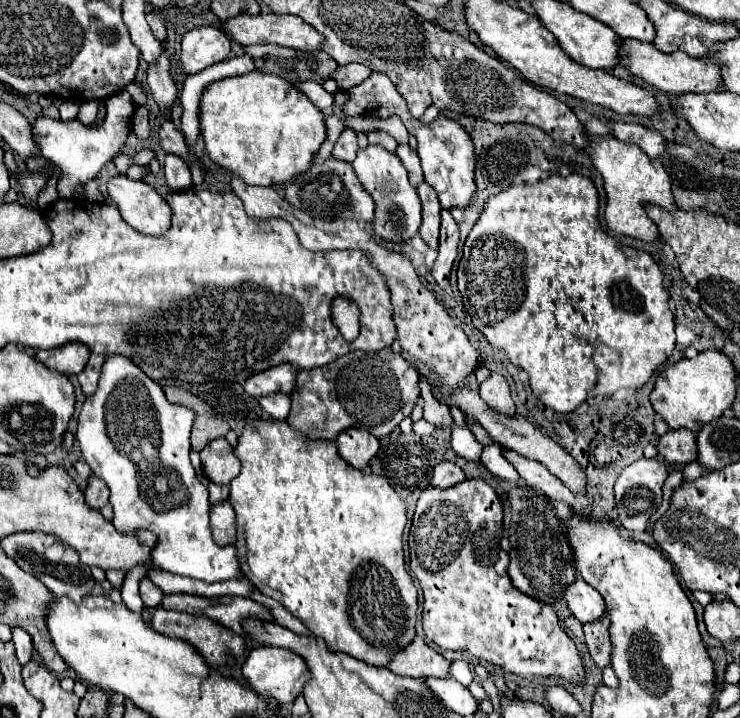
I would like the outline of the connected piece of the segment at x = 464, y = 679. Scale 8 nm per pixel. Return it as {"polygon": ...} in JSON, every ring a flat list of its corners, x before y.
{"polygon":[[452,661,450,663,450,675,456,679,456,681,460,681,462,685,470,685,470,681,472,681,472,673,470,673,470,667,468,667,468,663,466,661]]}

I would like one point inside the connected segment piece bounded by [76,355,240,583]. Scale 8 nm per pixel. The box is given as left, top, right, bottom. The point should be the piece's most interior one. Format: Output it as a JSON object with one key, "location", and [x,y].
{"location":[133,438]}

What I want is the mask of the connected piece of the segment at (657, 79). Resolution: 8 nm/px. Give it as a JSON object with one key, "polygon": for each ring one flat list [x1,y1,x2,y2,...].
{"polygon":[[622,39,622,41,624,41,624,51,628,53,624,67,628,67,630,73,642,77,648,85,660,91,682,95,682,93,708,93,724,89,720,67,710,57,688,57,686,53,660,53,652,43,642,43,636,39]]}

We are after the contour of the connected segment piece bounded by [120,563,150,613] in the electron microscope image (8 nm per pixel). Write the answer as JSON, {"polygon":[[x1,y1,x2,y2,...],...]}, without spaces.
{"polygon":[[136,565,132,571,126,573,126,579,124,579,124,585,122,585,122,601,124,605,134,611,134,613,142,613,144,611,144,603,140,601,140,595,138,595,138,583,142,577,146,577,146,573,150,571,150,565]]}

